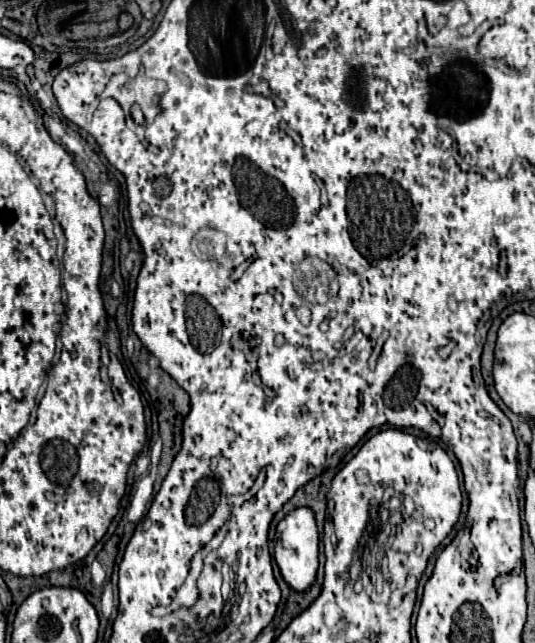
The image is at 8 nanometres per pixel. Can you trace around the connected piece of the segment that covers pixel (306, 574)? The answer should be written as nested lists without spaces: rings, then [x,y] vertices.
[[[297,508],[291,514],[287,514],[275,530],[275,548],[273,548],[275,562],[279,566],[279,572],[283,580],[289,584],[295,592],[305,592],[317,576],[319,568],[319,532],[315,524],[315,516],[309,508]]]

